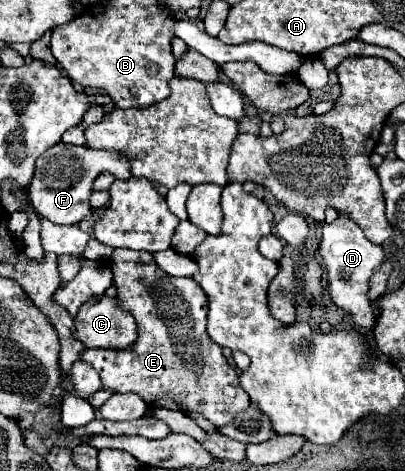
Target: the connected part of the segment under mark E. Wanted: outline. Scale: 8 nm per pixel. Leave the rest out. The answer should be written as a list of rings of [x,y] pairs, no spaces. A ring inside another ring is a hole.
[[[114,249],[112,253],[112,273],[114,285],[118,287],[120,305],[136,317],[138,323],[138,341],[126,351],[112,349],[86,349],[82,351],[80,361],[92,365],[102,381],[102,387],[110,387],[116,393],[136,393],[142,397],[148,407],[166,407],[184,413],[198,413],[206,419],[212,419],[216,427],[232,423],[238,411],[250,407],[250,397],[240,387],[234,367],[228,365],[222,349],[210,341],[206,333],[206,313],[208,299],[200,285],[190,277],[172,277],[162,271],[150,251],[132,251],[132,249]]]

